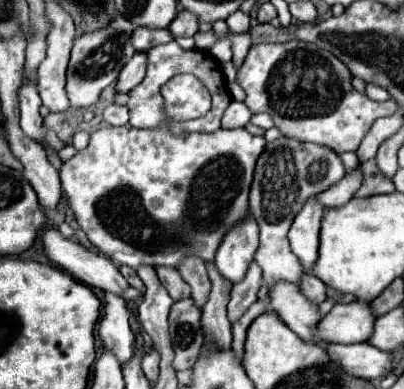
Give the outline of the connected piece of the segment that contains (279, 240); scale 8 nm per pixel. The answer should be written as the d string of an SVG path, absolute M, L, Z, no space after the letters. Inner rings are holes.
M280 136L278 140L270 142L262 152L262 156L258 158L256 174L250 190L250 212L260 228L260 246L256 250L254 262L262 268L262 276L268 290L280 280L298 282L298 278L304 274L302 266L298 266L298 258L294 258L290 250L286 234L290 230L292 220L306 204L306 200L328 190L332 184L342 180L344 174L346 172L340 156L328 146L298 142L286 136ZM292 162L296 168L294 180L292 180Z

